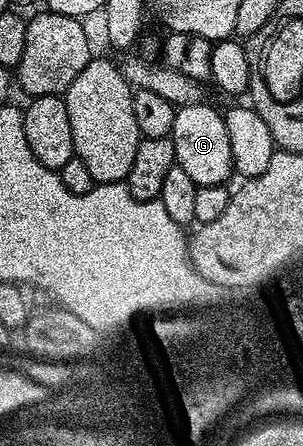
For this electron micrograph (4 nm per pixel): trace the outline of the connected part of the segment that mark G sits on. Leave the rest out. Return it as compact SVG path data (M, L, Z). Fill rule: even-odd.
M202 100L190 106L177 107L171 135L175 144L176 165L181 166L198 187L223 186L235 174L231 160L231 140L227 140L224 113L207 103L208 101Z

